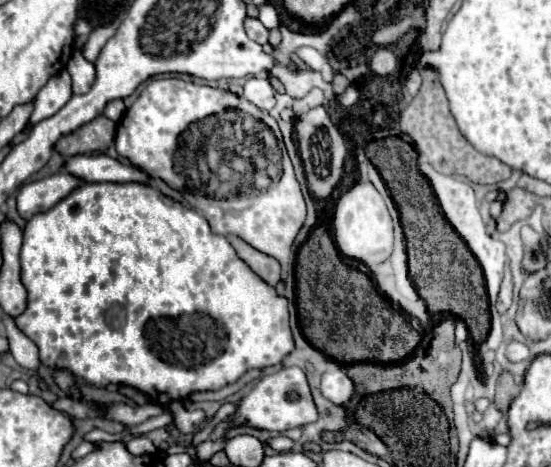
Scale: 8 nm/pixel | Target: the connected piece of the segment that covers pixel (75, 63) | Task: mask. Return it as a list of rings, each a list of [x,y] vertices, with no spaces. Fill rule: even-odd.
[[[74,51],[70,61],[68,61],[68,73],[72,77],[72,91],[76,95],[82,95],[82,93],[88,93],[94,79],[96,79],[96,73],[94,73],[94,63],[86,61],[82,57],[80,51]]]

